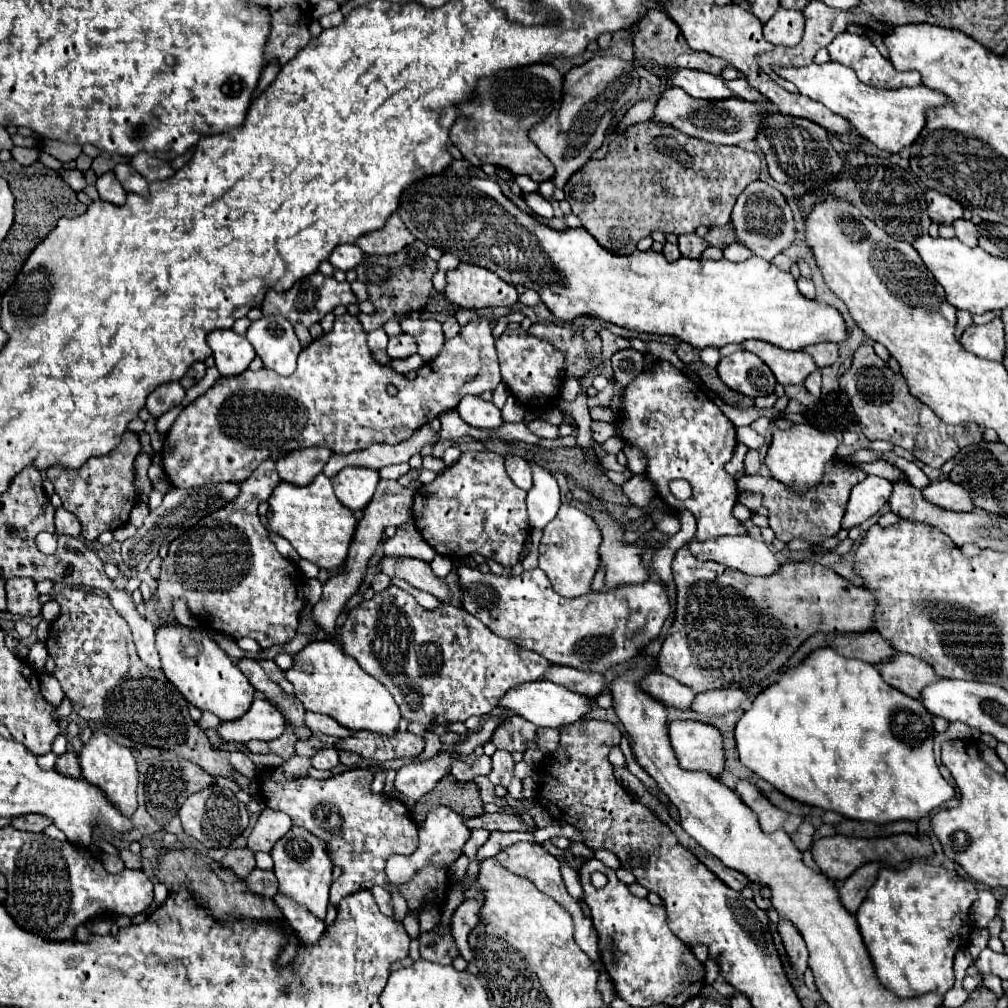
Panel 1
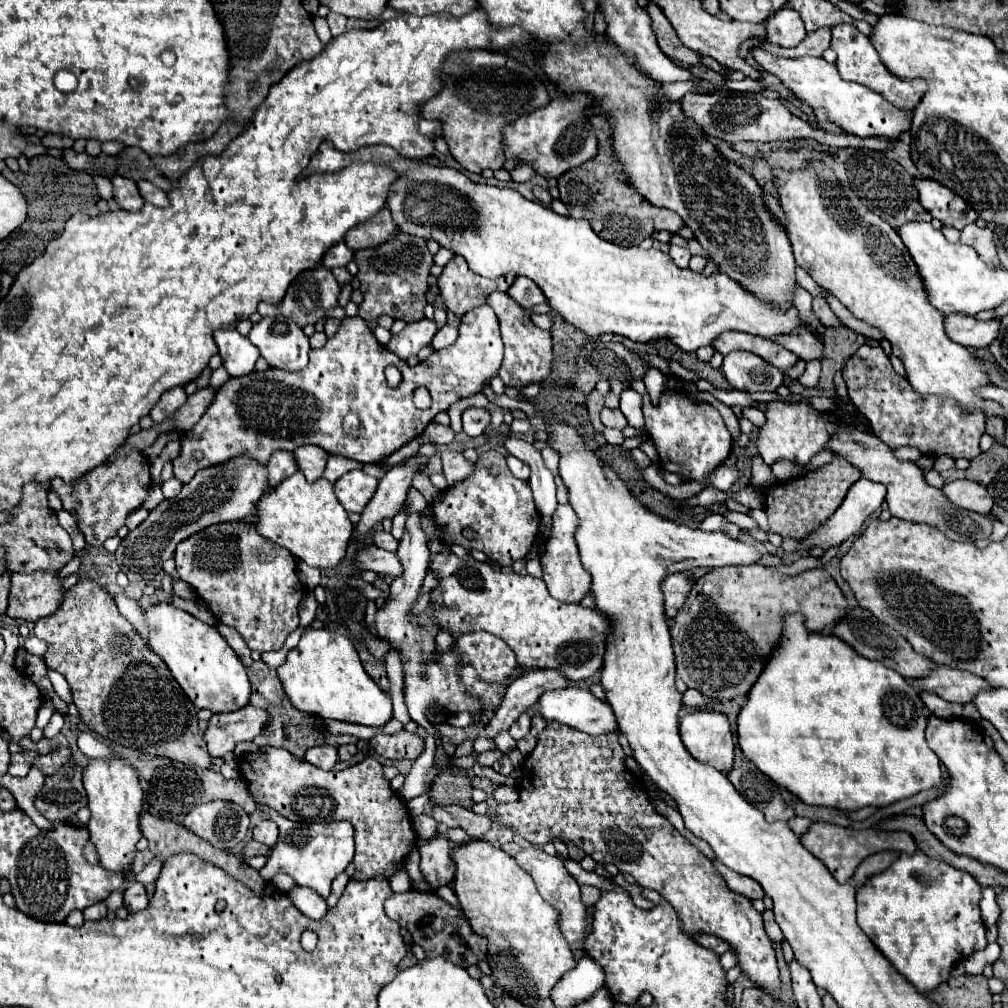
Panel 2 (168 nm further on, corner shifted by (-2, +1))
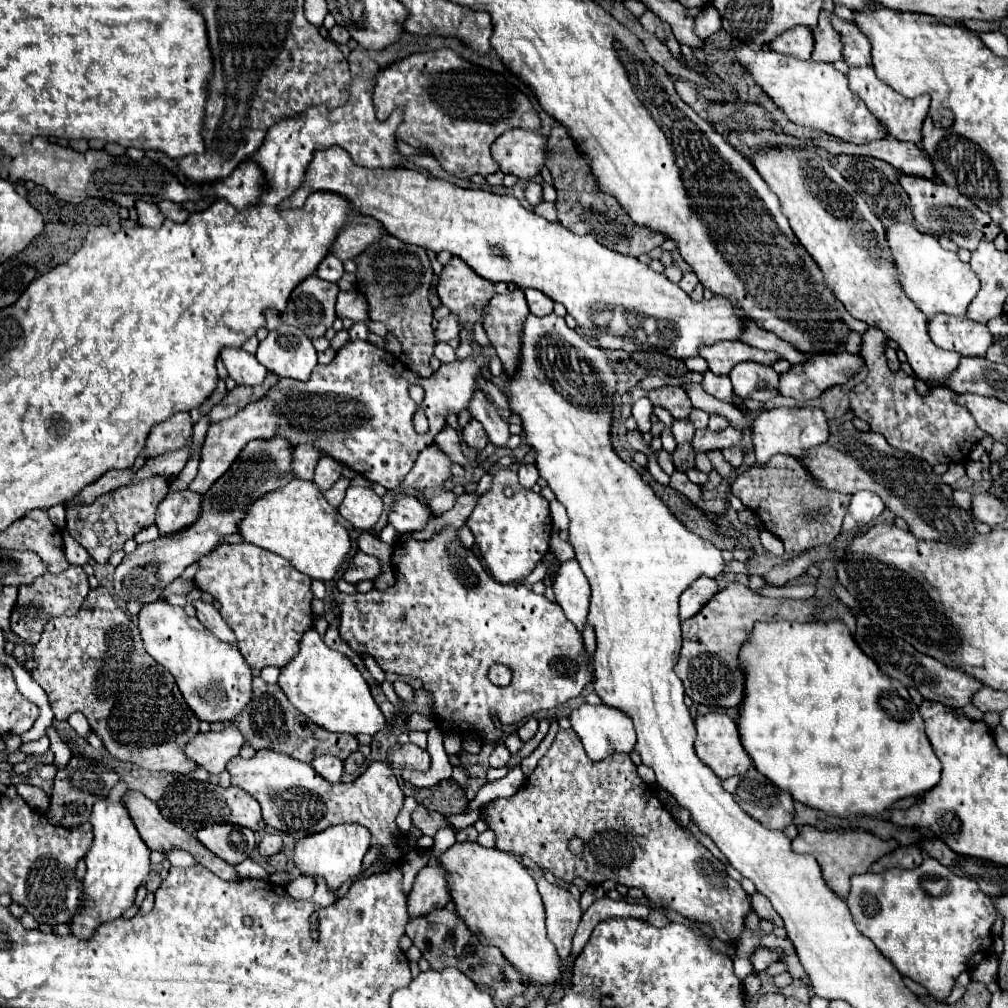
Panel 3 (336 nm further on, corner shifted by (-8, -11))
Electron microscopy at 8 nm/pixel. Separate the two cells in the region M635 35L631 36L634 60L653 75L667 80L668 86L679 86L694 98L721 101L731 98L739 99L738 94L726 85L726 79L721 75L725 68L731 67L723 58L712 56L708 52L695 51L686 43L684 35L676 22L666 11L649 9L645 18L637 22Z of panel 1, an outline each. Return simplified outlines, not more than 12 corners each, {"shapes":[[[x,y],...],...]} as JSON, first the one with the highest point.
{"shapes":[[[649,9],[631,36],[634,60],[665,79],[677,69],[721,75],[666,11]],[[677,69],[666,80],[694,98],[739,99],[722,75]]]}

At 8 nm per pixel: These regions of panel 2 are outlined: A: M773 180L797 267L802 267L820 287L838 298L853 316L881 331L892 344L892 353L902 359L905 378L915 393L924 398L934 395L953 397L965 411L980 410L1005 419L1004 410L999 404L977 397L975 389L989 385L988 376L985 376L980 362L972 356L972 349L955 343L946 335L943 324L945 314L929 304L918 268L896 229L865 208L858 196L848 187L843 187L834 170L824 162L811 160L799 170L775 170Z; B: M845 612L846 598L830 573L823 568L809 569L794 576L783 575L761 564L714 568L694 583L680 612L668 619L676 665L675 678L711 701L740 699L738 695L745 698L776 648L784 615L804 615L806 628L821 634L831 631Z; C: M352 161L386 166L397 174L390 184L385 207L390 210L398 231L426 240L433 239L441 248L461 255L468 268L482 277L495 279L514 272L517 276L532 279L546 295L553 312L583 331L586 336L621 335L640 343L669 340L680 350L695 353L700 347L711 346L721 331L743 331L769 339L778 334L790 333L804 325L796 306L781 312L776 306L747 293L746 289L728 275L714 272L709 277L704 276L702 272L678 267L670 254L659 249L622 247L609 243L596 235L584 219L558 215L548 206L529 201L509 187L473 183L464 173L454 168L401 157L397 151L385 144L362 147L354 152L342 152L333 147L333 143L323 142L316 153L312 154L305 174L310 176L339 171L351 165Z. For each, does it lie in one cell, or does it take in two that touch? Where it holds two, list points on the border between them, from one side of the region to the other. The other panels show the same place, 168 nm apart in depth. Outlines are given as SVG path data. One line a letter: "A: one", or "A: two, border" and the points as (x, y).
A: one
B: one
C: one

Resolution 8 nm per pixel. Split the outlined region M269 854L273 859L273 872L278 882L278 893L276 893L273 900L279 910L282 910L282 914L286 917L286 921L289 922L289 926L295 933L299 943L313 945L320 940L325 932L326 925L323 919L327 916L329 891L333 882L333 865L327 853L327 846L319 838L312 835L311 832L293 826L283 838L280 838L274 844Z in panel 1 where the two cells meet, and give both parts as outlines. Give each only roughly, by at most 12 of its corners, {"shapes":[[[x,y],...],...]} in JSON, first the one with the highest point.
{"shapes":[[[297,826],[272,851],[278,893],[327,916],[327,846]],[[276,893],[299,943],[313,945],[326,928],[303,906]]]}

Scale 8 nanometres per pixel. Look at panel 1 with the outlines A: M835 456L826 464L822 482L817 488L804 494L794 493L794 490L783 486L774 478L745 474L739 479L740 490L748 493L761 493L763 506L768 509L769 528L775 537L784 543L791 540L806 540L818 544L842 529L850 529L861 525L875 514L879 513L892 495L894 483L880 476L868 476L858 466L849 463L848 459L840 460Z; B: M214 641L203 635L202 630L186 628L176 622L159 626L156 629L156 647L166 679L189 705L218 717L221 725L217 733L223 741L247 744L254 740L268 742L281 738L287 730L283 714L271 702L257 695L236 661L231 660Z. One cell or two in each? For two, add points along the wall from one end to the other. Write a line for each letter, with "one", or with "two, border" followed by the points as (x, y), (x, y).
A: two, border (867, 475), (849, 493), (847, 506), (841, 520), (842, 527)
B: two, border (257, 695), (242, 715), (236, 719), (221, 722)

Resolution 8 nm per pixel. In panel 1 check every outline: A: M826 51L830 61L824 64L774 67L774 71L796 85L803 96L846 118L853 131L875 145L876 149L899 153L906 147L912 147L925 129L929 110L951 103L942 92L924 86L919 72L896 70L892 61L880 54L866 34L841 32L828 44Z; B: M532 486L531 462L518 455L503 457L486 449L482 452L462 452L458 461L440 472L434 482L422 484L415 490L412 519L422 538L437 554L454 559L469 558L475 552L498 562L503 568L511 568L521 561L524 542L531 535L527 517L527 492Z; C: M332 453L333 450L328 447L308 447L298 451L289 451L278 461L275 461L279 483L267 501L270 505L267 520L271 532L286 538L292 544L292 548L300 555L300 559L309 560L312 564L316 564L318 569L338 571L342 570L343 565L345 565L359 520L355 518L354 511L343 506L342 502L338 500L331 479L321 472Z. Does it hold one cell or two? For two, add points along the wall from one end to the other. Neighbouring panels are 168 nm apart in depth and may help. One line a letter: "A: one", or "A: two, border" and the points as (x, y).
A: two, border (830, 61), (846, 65), (861, 81), (875, 87), (897, 88), (920, 83)
B: two, border (505, 457), (504, 466), (507, 475), (526, 492)
C: two, border (320, 470), (313, 480), (306, 485), (300, 486), (287, 481), (279, 481)

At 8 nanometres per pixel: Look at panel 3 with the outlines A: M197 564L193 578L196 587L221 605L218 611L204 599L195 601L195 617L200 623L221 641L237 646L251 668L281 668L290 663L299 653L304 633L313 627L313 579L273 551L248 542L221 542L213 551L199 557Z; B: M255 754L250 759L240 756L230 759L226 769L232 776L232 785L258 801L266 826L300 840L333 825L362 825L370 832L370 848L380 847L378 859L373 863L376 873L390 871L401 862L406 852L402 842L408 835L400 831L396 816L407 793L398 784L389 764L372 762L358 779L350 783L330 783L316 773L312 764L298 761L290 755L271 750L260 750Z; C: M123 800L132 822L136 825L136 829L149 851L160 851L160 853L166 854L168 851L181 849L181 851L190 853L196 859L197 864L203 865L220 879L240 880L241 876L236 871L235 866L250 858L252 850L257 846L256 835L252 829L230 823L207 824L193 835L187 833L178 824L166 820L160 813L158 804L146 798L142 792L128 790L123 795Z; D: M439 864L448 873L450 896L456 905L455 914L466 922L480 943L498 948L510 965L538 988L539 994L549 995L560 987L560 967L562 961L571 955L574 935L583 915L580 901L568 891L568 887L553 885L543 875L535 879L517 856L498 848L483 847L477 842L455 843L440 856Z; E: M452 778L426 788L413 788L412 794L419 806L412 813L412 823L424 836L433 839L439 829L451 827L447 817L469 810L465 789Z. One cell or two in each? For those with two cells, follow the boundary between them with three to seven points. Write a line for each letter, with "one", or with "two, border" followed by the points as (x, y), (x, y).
A: two, border (219, 611), (221, 618), (233, 632), (237, 645)
B: one
C: two, border (193, 835), (217, 856), (234, 866)
D: two, border (536, 879), (537, 891), (544, 907), (546, 935), (557, 951), (557, 954), (563, 959)
E: two, border (419, 804), (440, 812), (446, 818)

